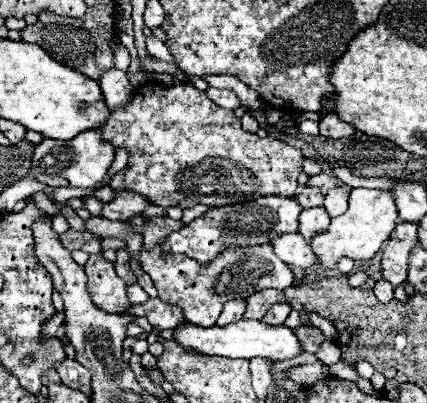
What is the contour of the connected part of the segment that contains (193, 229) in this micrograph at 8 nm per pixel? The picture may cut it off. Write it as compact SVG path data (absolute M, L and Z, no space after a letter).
M265 196L257 198L253 202L245 204L229 204L229 206L215 206L209 208L203 216L195 218L193 222L185 224L177 232L171 232L161 242L161 248L165 254L185 254L199 264L209 264L215 260L221 252L227 248L245 248L245 246L259 246L259 244L271 244L283 234L293 234L299 230L297 216L303 208L297 204L295 198L277 198L277 196Z

